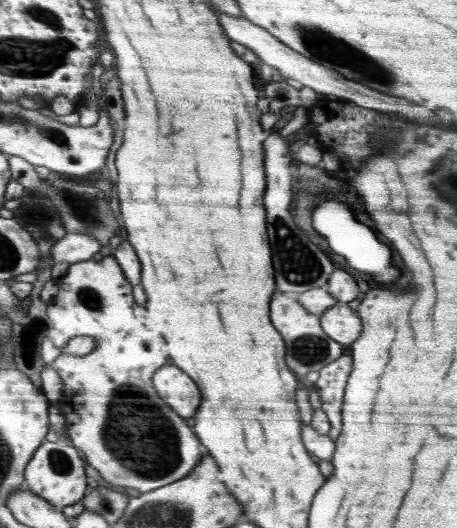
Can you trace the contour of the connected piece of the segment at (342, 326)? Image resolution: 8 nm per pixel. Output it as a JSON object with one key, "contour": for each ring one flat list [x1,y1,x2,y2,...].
{"contour":[[337,301,319,317,323,332,336,343,352,345,362,333,362,320,356,309]]}

